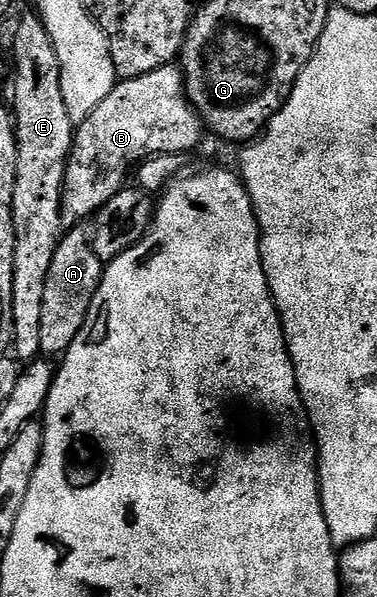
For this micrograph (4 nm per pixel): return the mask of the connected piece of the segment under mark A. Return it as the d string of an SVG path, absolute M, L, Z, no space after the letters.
M81 227L70 228L57 242L51 271L47 271L47 287L43 287L43 320L39 326L39 343L46 358L57 359L75 343L75 335L83 327L101 282L103 263L95 255L90 234Z

